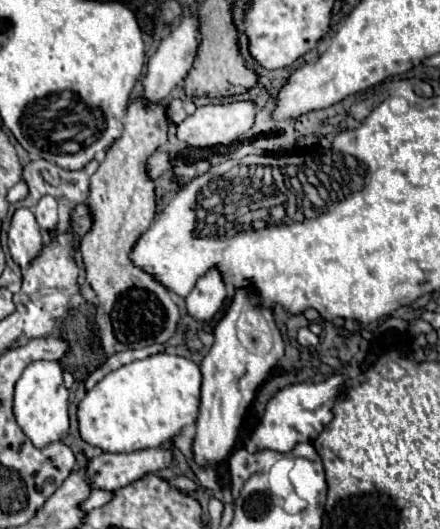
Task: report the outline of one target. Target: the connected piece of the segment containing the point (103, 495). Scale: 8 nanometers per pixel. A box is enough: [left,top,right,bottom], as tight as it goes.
[85,488,113,510]

